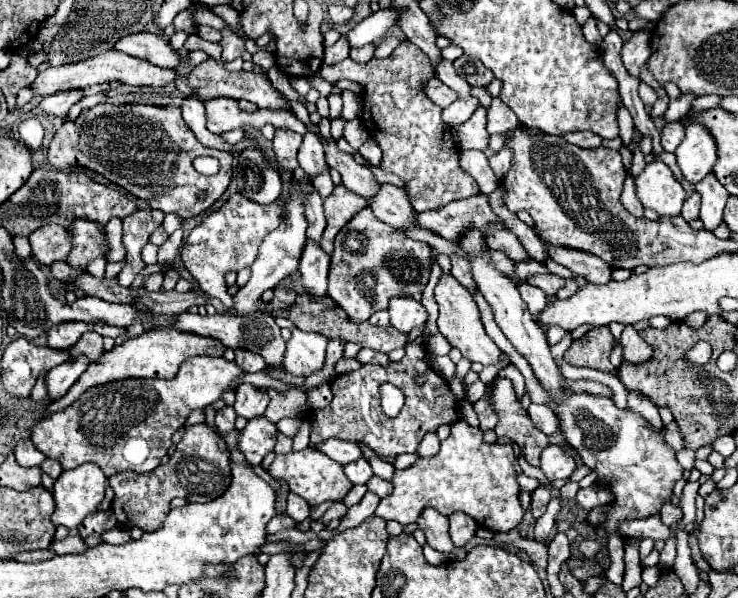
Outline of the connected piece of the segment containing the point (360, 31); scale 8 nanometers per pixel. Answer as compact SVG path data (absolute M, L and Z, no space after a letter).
M378 9L376 13L366 17L362 23L358 23L348 33L350 47L362 47L362 45L368 45L368 43L374 43L374 41L386 37L386 33L396 25L396 19L398 19L396 11Z

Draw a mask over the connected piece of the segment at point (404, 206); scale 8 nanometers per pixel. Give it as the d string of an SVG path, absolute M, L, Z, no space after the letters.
M380 185L380 191L376 197L370 199L368 203L374 211L374 215L396 227L396 229L410 229L410 227L418 227L416 225L416 211L412 209L408 195L404 193L404 189L394 187L394 185Z

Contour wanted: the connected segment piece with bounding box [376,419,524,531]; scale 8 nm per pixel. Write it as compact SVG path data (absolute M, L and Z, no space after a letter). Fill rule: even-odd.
M456 421L452 433L442 441L438 455L418 459L404 471L396 471L392 477L394 491L380 499L376 515L386 521L398 521L400 525L416 523L422 509L434 507L442 515L462 511L470 515L478 525L492 531L510 531L522 521L524 509L518 501L518 481L514 471L514 449L510 443L486 443L482 431L470 427L466 421Z

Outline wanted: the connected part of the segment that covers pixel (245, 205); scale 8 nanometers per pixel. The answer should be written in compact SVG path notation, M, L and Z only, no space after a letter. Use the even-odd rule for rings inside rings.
M240 193L230 195L230 199L218 211L208 215L186 237L182 247L184 269L194 277L194 281L200 285L200 289L204 289L204 293L220 299L224 307L232 309L232 297L226 293L224 275L230 269L240 271L242 267L252 265L252 261L258 255L260 241L280 225L282 213L284 199L278 199L272 205L258 205Z

